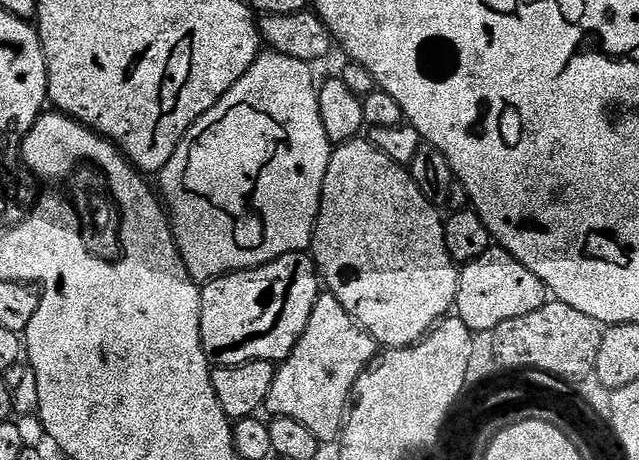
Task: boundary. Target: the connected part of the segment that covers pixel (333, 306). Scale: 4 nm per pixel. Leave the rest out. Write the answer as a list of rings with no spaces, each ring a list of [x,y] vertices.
[[[321,292],[314,303],[314,311],[310,311],[310,323],[306,323],[306,331],[302,331],[298,343],[292,348],[292,354],[276,370],[276,378],[266,402],[267,412],[270,411],[272,417],[285,417],[302,423],[302,427],[308,428],[321,443],[335,442],[344,427],[350,398],[358,379],[377,353],[376,340],[348,314],[346,307],[342,307],[342,303],[338,303],[332,293]]]

